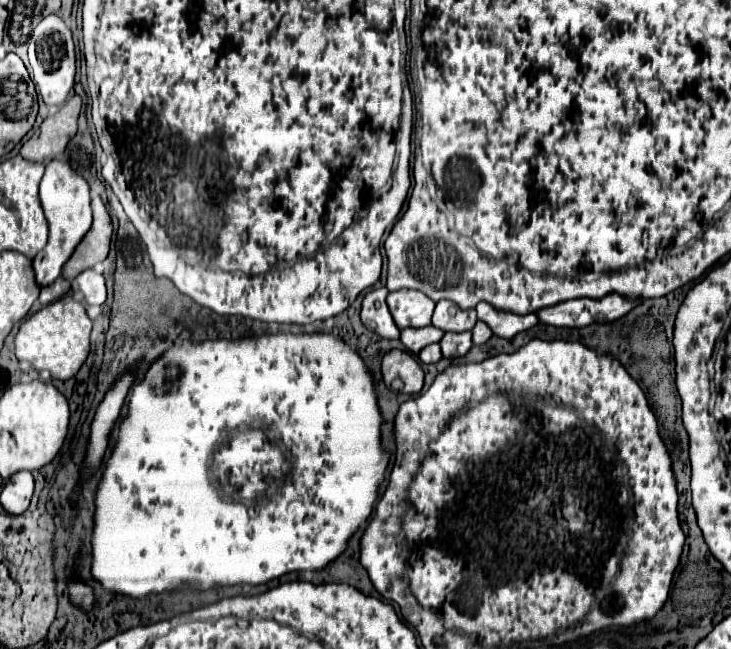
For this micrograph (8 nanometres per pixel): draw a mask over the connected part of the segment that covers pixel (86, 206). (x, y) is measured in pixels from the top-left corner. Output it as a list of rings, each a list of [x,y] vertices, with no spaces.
[[[50,161],[46,165],[46,173],[40,183],[40,201],[44,207],[46,221],[50,225],[50,237],[48,237],[48,245],[34,257],[34,271],[38,285],[50,285],[60,277],[64,263],[70,259],[72,251],[76,249],[76,243],[80,243],[80,239],[88,233],[92,225],[90,189],[86,179],[74,173],[66,161]]]

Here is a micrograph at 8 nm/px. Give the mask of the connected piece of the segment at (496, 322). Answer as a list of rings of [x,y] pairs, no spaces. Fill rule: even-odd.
[[[480,301],[476,305],[476,311],[478,311],[478,319],[488,323],[490,329],[494,331],[494,335],[504,337],[504,339],[512,339],[514,335],[518,335],[522,331],[528,331],[530,327],[534,327],[538,323],[536,313],[532,313],[532,315],[516,315],[516,313],[510,313],[510,311],[494,309],[486,301]]]

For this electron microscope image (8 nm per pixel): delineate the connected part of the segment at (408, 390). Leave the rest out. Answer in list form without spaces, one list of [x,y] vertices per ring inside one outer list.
[[[392,349],[384,355],[382,375],[386,387],[402,391],[406,395],[420,393],[424,385],[424,371],[420,363],[410,353],[400,349]]]

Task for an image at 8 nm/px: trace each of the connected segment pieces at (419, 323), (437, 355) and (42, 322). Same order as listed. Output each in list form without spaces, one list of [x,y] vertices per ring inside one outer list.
[[[394,291],[388,295],[388,307],[394,317],[394,323],[400,329],[406,327],[426,327],[430,325],[434,313],[434,301],[428,299],[422,291]]]
[[[434,343],[434,345],[424,347],[424,349],[418,353],[418,357],[420,357],[420,361],[422,361],[422,363],[436,363],[436,361],[440,361],[440,359],[442,359],[440,345],[438,345],[438,343]]]
[[[70,295],[46,305],[44,309],[40,309],[38,313],[34,313],[32,317],[28,317],[22,325],[20,331],[16,335],[16,359],[18,361],[30,361],[34,369],[42,371],[50,371],[54,379],[70,379],[78,373],[78,369],[82,367],[82,363],[88,357],[88,349],[90,349],[90,331],[92,331],[92,321],[86,315],[84,305],[86,299],[72,299]]]

